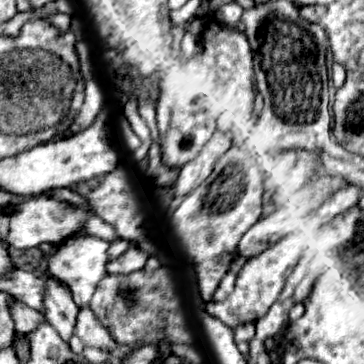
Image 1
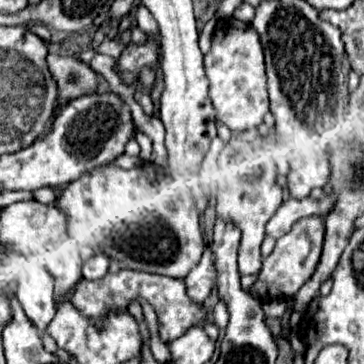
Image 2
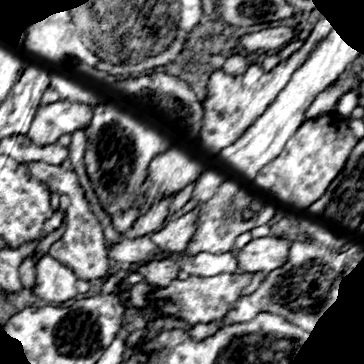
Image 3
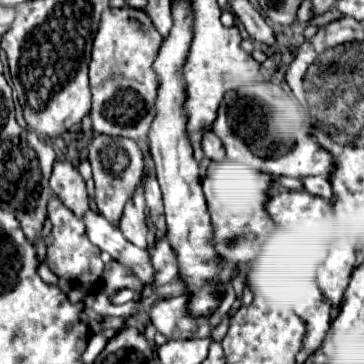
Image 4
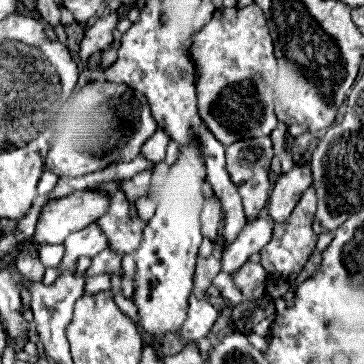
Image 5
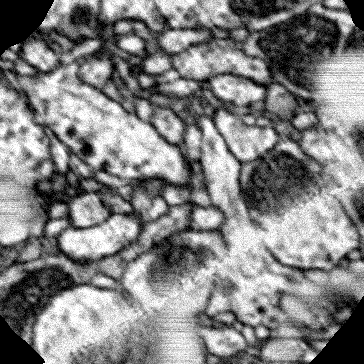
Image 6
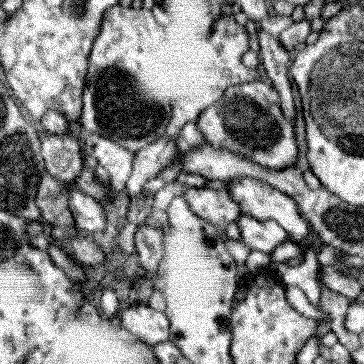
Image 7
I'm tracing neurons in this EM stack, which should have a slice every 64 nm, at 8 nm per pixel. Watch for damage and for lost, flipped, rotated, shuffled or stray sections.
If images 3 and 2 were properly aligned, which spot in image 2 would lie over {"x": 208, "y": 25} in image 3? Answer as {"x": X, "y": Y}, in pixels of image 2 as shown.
{"x": 61, "y": 44}

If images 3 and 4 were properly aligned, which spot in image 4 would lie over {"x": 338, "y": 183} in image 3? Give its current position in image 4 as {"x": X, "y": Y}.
{"x": 87, "y": 49}

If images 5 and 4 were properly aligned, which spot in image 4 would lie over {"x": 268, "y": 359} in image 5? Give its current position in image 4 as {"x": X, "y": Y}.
{"x": 95, "y": 359}

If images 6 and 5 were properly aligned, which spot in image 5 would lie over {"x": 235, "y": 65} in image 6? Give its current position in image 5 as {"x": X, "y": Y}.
{"x": 301, "y": 217}

